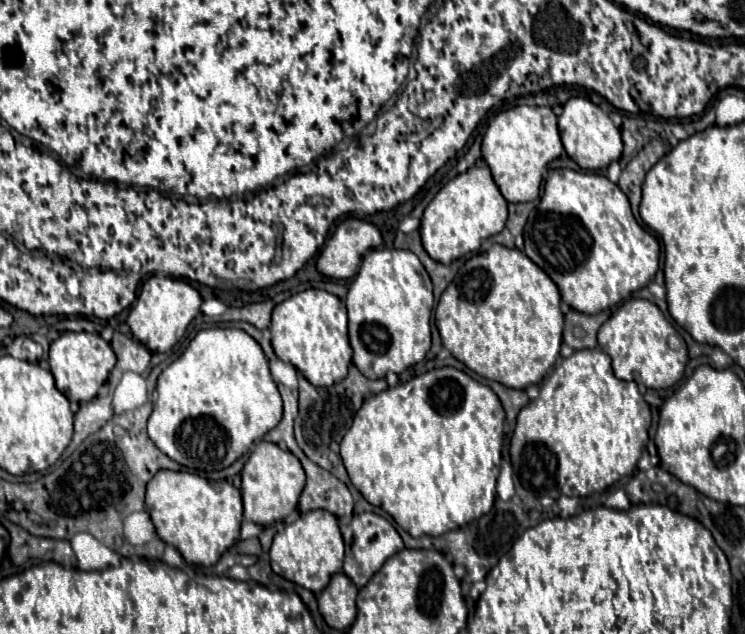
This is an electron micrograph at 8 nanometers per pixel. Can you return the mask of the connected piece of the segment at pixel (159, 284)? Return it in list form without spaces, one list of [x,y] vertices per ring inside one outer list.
[[[150,276],[140,290],[136,304],[128,314],[128,326],[132,336],[142,342],[152,352],[166,352],[170,350],[186,332],[188,324],[200,312],[202,298],[198,290],[194,290],[188,282],[170,278],[170,276]]]

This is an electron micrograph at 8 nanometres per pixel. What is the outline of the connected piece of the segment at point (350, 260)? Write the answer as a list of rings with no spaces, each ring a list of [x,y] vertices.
[[[348,218],[348,224],[338,224],[330,240],[320,250],[316,268],[328,278],[348,280],[358,272],[362,256],[380,244],[382,236],[372,222]]]

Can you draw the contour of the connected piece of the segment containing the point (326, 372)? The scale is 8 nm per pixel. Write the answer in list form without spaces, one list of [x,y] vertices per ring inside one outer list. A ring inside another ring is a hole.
[[[306,290],[300,294],[290,296],[282,304],[278,304],[272,312],[270,323],[271,344],[276,352],[276,356],[282,362],[288,362],[296,366],[296,370],[316,386],[332,386],[338,380],[342,380],[348,374],[348,366],[352,364],[352,348],[348,342],[348,316],[346,316],[346,306],[344,302],[326,292],[326,290]]]

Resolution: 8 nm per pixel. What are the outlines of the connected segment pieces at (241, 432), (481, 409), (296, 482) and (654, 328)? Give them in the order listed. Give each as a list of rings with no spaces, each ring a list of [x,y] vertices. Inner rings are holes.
[[[238,328],[200,330],[184,354],[162,370],[156,392],[158,398],[148,418],[148,438],[168,458],[198,474],[228,468],[282,420],[282,398],[270,376],[268,360],[260,344]]]
[[[438,368],[368,398],[354,416],[340,444],[340,454],[352,484],[370,504],[382,506],[396,524],[414,538],[442,536],[448,530],[480,518],[495,503],[502,428],[504,408],[488,386],[456,368]]]
[[[272,442],[256,444],[254,452],[250,454],[248,462],[242,468],[244,520],[260,526],[270,526],[278,520],[284,520],[296,508],[304,482],[306,482],[304,470],[292,452],[282,450],[278,444]]]
[[[640,298],[623,302],[602,324],[598,332],[598,344],[612,358],[612,368],[618,378],[634,380],[636,384],[654,390],[674,386],[682,378],[688,362],[686,344],[674,326],[666,320],[656,304]]]

